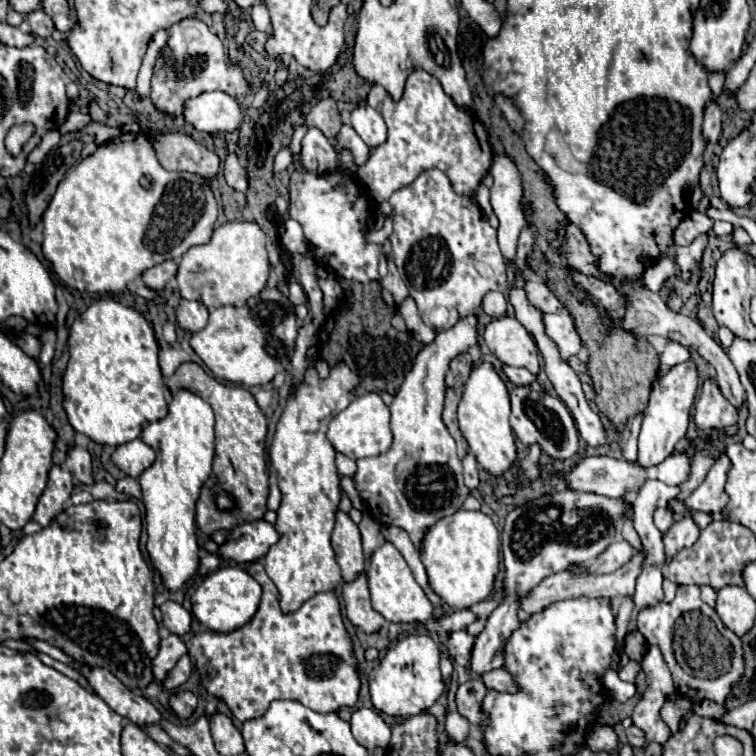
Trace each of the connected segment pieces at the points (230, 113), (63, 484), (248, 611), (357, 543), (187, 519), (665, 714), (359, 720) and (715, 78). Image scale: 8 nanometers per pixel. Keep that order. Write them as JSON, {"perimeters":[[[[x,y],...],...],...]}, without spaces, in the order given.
{"perimeters":[[[[220,90],[204,92],[186,102],[184,118],[190,126],[202,132],[236,132],[242,124],[242,108],[236,98]]],[[[52,466],[48,474],[48,484],[36,504],[32,520],[38,522],[42,528],[50,526],[50,522],[64,510],[64,504],[68,502],[72,490],[72,474],[62,466]]],[[[228,566],[204,578],[204,582],[194,590],[190,600],[192,600],[192,612],[202,624],[206,624],[210,630],[228,632],[248,622],[248,618],[252,618],[256,606],[260,604],[260,596],[262,596],[260,584],[246,570],[238,566]]],[[[342,510],[336,512],[336,526],[332,532],[332,548],[336,552],[336,562],[342,570],[344,582],[350,582],[360,572],[364,572],[366,560],[362,554],[362,540],[360,540],[358,526]]],[[[178,390],[168,402],[168,416],[152,422],[140,436],[156,452],[156,462],[138,478],[142,486],[142,502],[146,508],[146,550],[154,570],[160,574],[168,592],[180,590],[198,570],[196,542],[196,498],[210,476],[214,458],[214,412],[200,396]]],[[[676,694],[676,696],[672,696],[672,698],[666,700],[666,704],[662,706],[662,712],[660,714],[662,714],[662,720],[668,724],[668,728],[672,732],[676,732],[680,728],[680,724],[682,724],[682,718],[690,710],[692,710],[690,700],[684,698],[684,696],[680,696],[680,694]]],[[[358,708],[352,714],[352,730],[356,734],[356,740],[368,750],[378,746],[386,748],[392,734],[392,728],[384,722],[384,718],[370,708]]],[[[712,72],[710,74],[710,90],[714,92],[714,96],[720,96],[722,94],[724,80],[726,80],[726,72]]]]}

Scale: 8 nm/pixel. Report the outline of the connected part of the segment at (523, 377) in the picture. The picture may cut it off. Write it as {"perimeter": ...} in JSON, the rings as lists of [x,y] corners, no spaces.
{"perimeter":[[[502,364],[500,366],[500,372],[512,382],[512,384],[516,384],[516,386],[528,386],[528,384],[532,384],[536,378],[526,370],[526,368],[514,368],[514,366],[506,366],[506,364]]]}

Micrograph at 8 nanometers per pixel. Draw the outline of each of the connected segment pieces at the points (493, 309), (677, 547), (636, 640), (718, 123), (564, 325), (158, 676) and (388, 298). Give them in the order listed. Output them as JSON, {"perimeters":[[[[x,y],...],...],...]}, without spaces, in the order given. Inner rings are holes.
{"perimeters":[[[[488,292],[484,296],[484,300],[482,300],[482,310],[488,316],[492,316],[492,318],[504,316],[506,314],[506,306],[508,306],[508,302],[506,302],[506,298],[504,298],[502,292]]],[[[684,518],[684,520],[674,522],[672,528],[662,536],[666,564],[668,564],[670,558],[672,558],[674,554],[678,554],[682,548],[692,546],[698,536],[700,536],[700,528],[698,528],[690,518]]],[[[634,630],[634,632],[628,632],[626,638],[624,638],[624,646],[622,646],[624,654],[630,658],[630,660],[642,660],[642,656],[646,654],[646,638]]],[[[712,100],[708,106],[706,106],[706,114],[704,114],[704,124],[702,124],[702,130],[704,130],[704,138],[710,142],[710,140],[716,140],[722,132],[722,110],[720,110],[720,104],[716,100]]],[[[558,312],[558,314],[544,314],[542,316],[542,324],[544,324],[544,332],[546,336],[558,346],[560,356],[564,360],[568,360],[570,356],[576,356],[582,340],[580,334],[574,328],[572,316],[568,312]]],[[[176,634],[164,636],[162,642],[160,642],[160,650],[158,650],[156,658],[152,660],[154,680],[158,684],[162,684],[166,680],[166,676],[170,674],[170,670],[180,660],[180,656],[184,656],[184,654],[186,654],[186,646],[184,646],[184,642]]],[[[388,258],[388,274],[380,280],[382,282],[382,298],[386,304],[400,304],[400,298],[406,298],[408,296],[408,288],[404,286],[396,266],[394,266],[394,260]]]]}

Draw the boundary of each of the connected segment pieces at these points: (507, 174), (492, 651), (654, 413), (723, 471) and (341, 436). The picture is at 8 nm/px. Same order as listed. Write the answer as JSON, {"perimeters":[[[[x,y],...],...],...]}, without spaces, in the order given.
{"perimeters":[[[[494,158],[490,166],[490,174],[494,184],[490,188],[490,202],[494,214],[500,220],[498,226],[498,244],[500,252],[506,260],[516,260],[516,242],[524,228],[524,216],[520,206],[520,174],[516,174],[516,166],[508,162],[508,158]]],[[[508,598],[508,602],[502,602],[490,616],[484,626],[484,630],[476,636],[468,670],[472,674],[484,674],[494,668],[504,666],[504,642],[508,640],[508,634],[520,626],[518,620],[518,606],[516,598]]],[[[692,360],[672,366],[666,374],[656,372],[650,390],[650,402],[644,412],[638,436],[638,462],[644,462],[644,466],[652,466],[652,462],[660,462],[660,458],[666,458],[668,454],[674,452],[676,442],[686,436],[690,408],[694,404],[696,392],[698,392],[698,370]]],[[[720,454],[710,468],[706,480],[702,486],[698,486],[684,504],[690,510],[702,510],[702,512],[722,512],[722,508],[728,504],[728,494],[724,492],[724,482],[730,470],[730,458],[726,454]]],[[[376,392],[356,396],[338,416],[334,416],[330,420],[328,440],[336,452],[340,452],[352,460],[366,458],[366,456],[378,456],[378,454],[388,452],[388,448],[392,444],[388,406],[382,402],[382,398]]]]}

